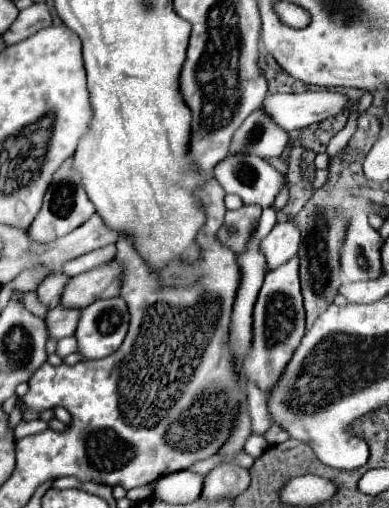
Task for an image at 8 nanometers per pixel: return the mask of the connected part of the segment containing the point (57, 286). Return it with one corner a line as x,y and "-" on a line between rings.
64,273
50,275
36,289
36,295
38,295
40,303
44,303
48,309
52,309
52,307
58,305
58,293
62,293
62,281
66,281

